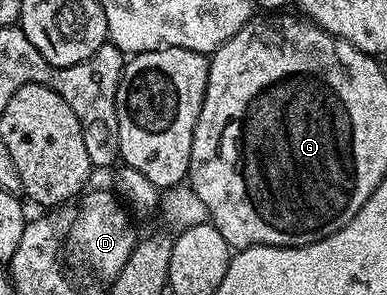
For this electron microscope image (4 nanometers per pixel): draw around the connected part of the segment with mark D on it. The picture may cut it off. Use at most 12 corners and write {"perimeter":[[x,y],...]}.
{"perimeter":[[91,189],[69,241],[106,279],[137,244],[118,196]]}

